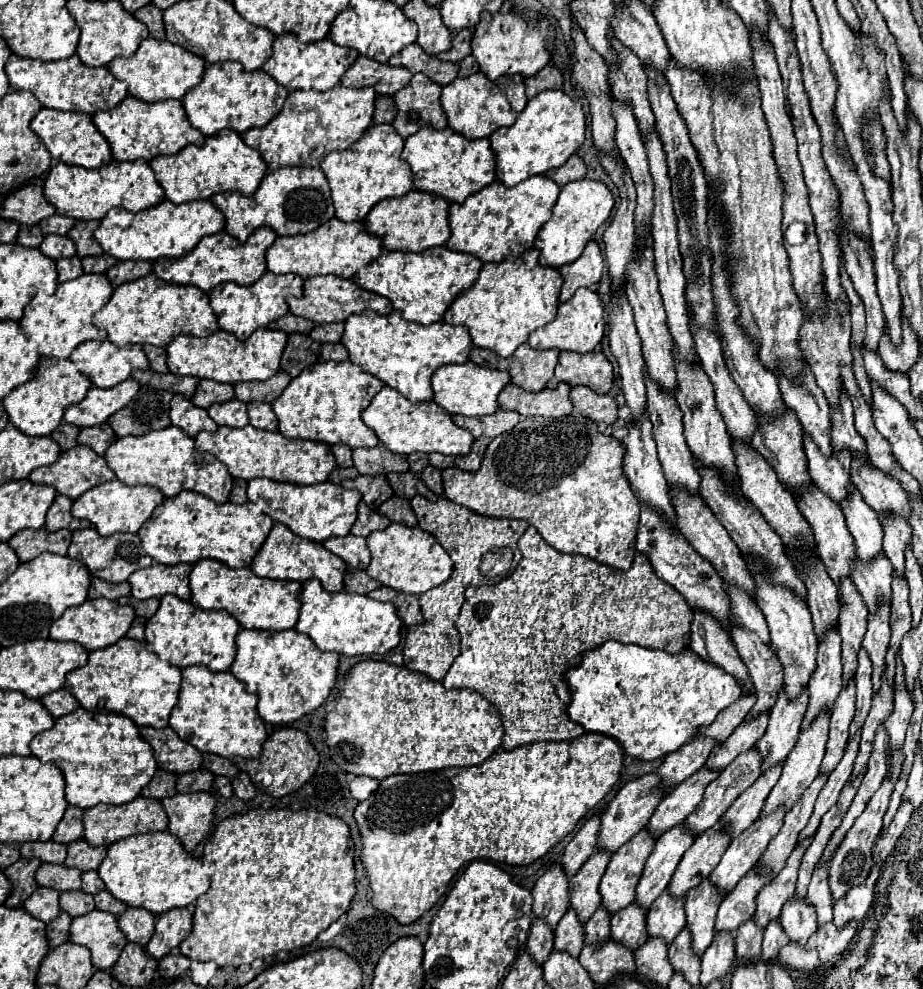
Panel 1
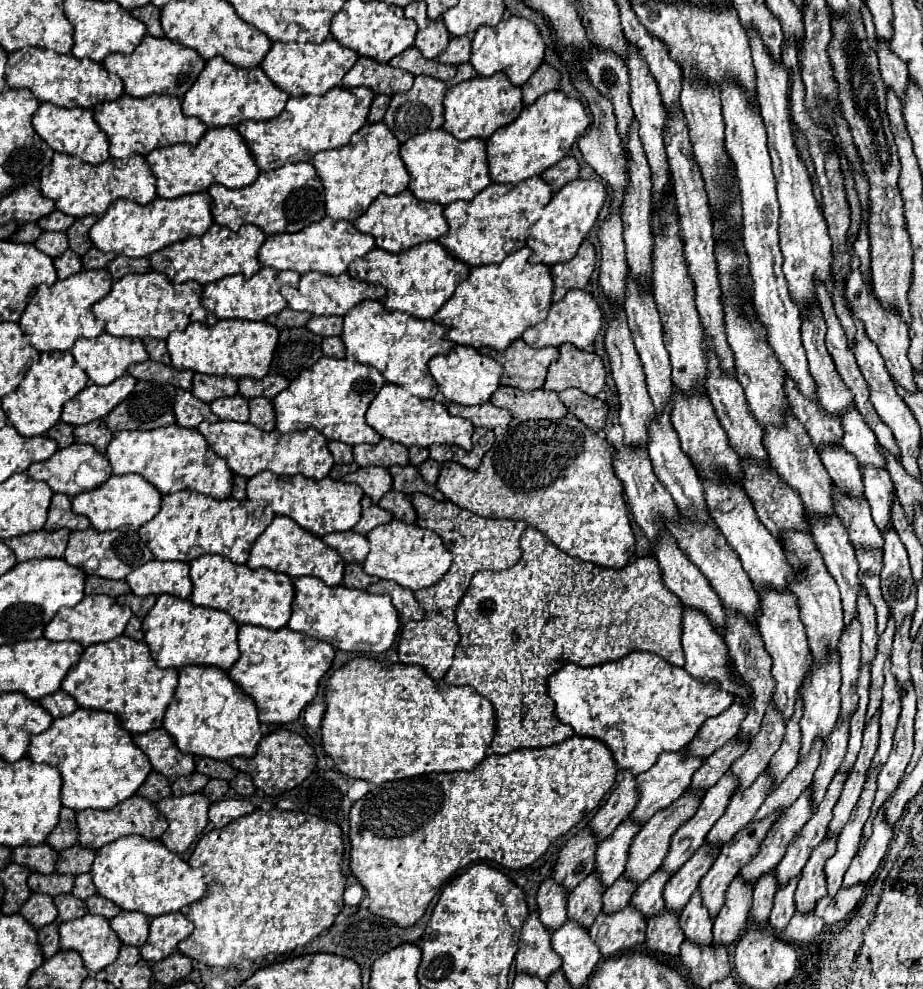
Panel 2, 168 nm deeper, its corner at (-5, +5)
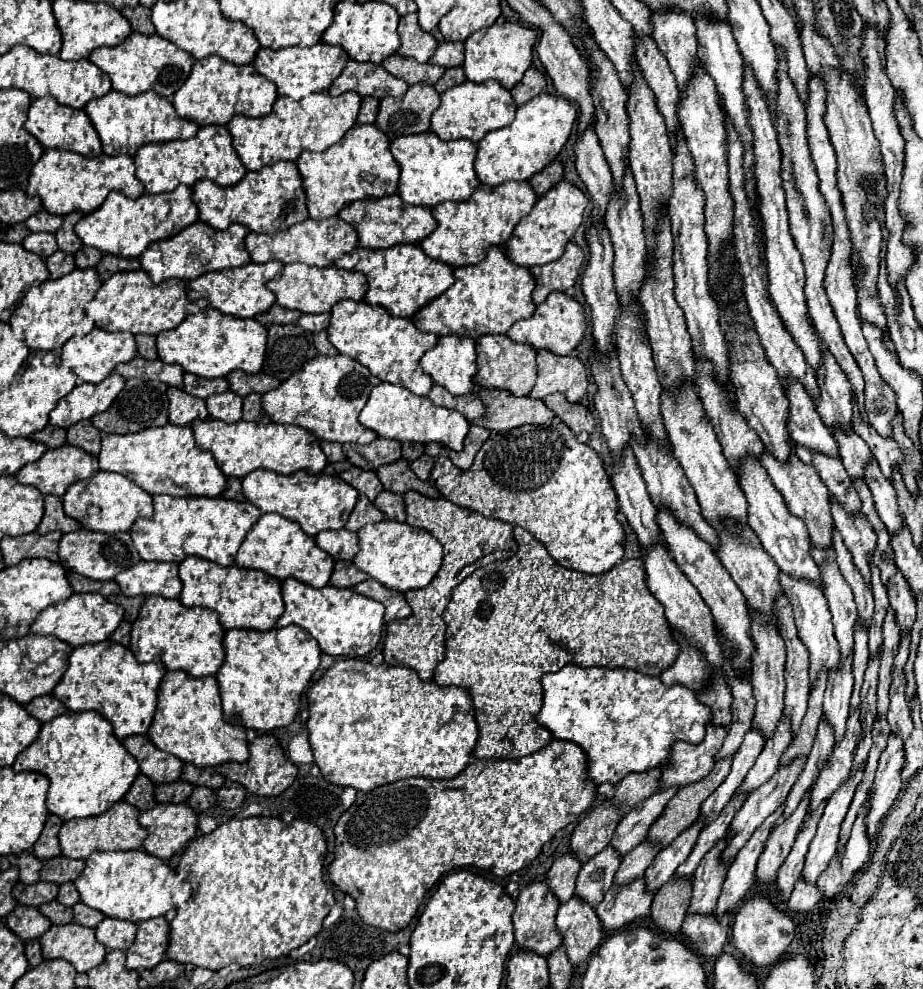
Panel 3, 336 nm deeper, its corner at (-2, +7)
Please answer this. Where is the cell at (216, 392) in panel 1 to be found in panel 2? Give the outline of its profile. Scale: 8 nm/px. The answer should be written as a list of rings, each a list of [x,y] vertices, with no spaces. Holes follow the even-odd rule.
[[[196,374],[192,394],[210,404],[212,400],[222,398],[222,396],[236,396],[238,394],[238,382],[234,378]]]

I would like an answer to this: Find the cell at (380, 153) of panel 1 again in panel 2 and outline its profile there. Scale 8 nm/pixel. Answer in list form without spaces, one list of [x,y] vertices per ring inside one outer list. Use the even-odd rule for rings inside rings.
[[[384,122],[364,124],[352,136],[350,144],[318,152],[312,164],[322,178],[326,190],[326,210],[334,220],[354,222],[368,210],[378,194],[400,194],[408,188],[410,182],[410,174],[400,158],[400,142],[396,136],[392,136]]]

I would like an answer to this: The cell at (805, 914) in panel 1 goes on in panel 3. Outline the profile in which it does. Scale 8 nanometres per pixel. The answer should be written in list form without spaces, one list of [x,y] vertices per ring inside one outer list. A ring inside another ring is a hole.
[[[865,764],[859,766],[857,774],[847,776],[847,780],[833,792],[833,798],[829,798],[829,802],[825,806],[825,812],[823,812],[823,816],[819,820],[819,826],[817,826],[815,838],[813,838],[811,846],[809,846],[809,852],[807,852],[807,858],[805,858],[805,868],[803,868],[805,880],[811,882],[811,884],[817,882],[819,874],[827,868],[829,860],[837,852],[841,822],[843,822],[843,818],[845,818],[845,814],[849,810],[849,804],[853,800],[857,784],[861,782],[863,768],[865,768]]]

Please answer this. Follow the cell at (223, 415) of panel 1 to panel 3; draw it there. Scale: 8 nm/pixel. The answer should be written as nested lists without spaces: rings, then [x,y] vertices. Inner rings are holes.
[[[231,390],[223,392],[223,394],[213,394],[207,400],[207,410],[213,418],[223,420],[223,422],[239,422],[241,420],[241,396],[233,394]]]

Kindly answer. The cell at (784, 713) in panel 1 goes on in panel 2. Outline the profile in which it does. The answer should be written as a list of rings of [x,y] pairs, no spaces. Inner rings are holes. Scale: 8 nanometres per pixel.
[[[764,590],[760,592],[760,606],[762,606],[762,616],[758,618],[758,630],[762,634],[766,652],[772,656],[772,676],[776,678],[774,708],[780,710],[780,714],[784,716],[784,722],[788,722],[792,718],[796,700],[800,696],[800,688],[804,686],[804,680],[810,674],[812,656],[806,642],[804,624],[800,622],[798,600],[792,592],[780,594],[776,590]]]

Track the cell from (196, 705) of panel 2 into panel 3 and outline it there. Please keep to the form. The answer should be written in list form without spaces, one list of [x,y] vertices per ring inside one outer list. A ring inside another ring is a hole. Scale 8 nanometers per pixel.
[[[167,672],[157,690],[157,710],[147,736],[159,750],[177,756],[181,762],[191,762],[197,768],[245,762],[249,758],[247,730],[239,724],[225,722],[219,686],[213,676],[193,678],[185,672]]]

